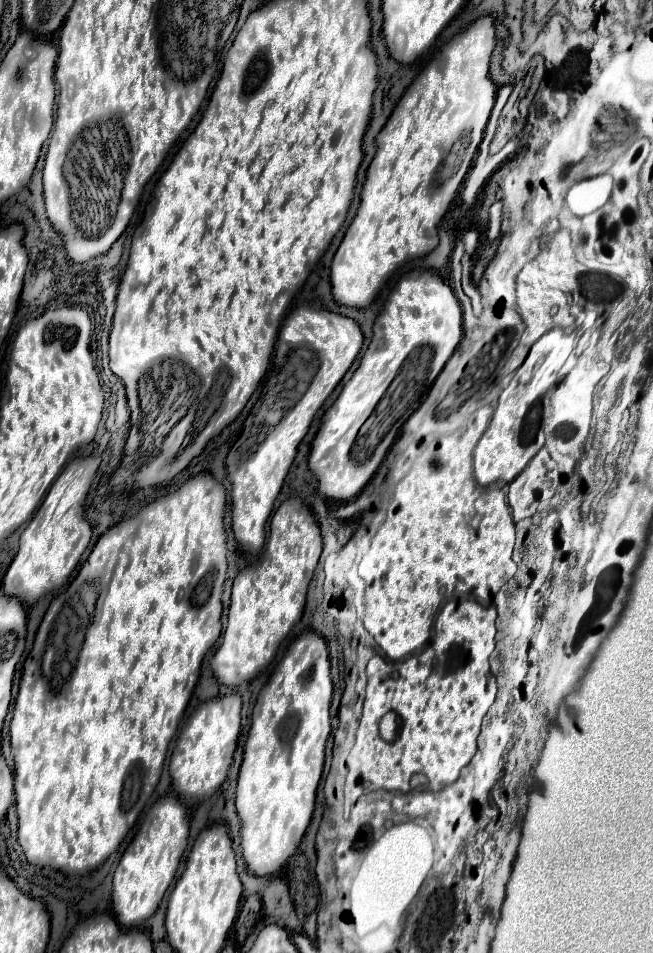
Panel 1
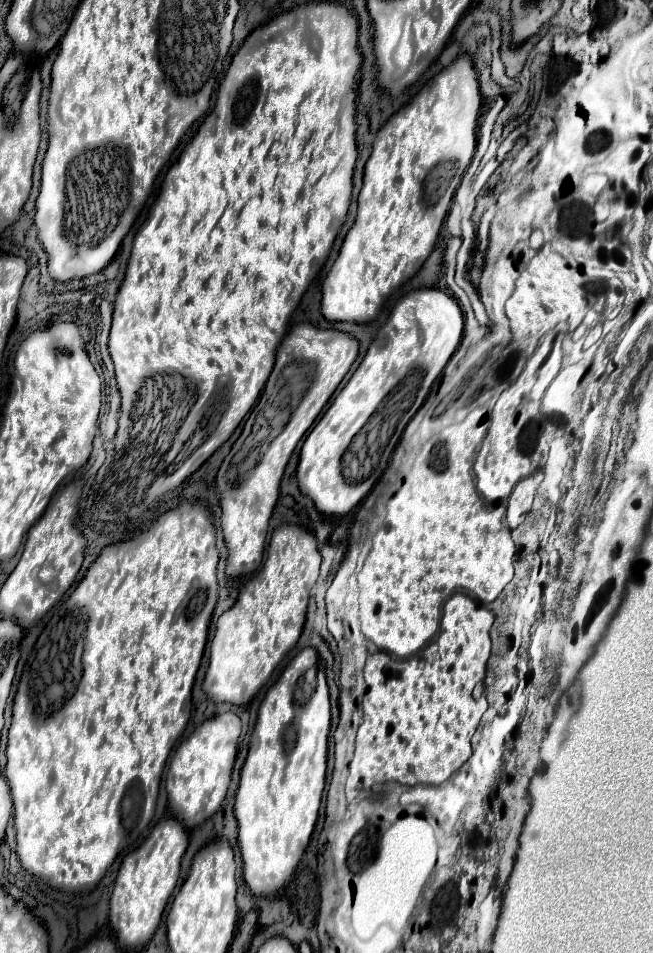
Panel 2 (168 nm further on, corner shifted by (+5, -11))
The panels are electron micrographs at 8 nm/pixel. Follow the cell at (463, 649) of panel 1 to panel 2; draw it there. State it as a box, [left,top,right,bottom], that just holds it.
[347,593,493,797]

